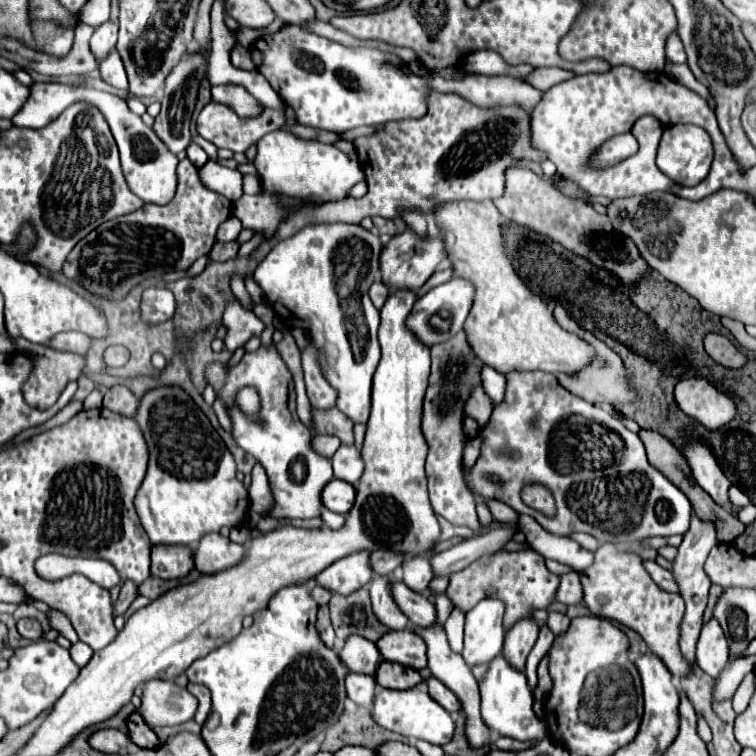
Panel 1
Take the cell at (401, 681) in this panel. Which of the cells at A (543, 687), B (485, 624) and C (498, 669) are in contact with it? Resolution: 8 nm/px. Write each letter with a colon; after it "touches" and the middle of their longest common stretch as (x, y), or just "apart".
A: apart
B: apart
C: apart

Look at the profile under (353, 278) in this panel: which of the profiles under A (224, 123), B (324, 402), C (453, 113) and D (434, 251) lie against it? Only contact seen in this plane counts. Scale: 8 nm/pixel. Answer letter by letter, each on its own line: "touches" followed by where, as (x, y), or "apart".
A: apart
B: touches (323, 373)
C: touches (320, 222)
D: touches (379, 261)

